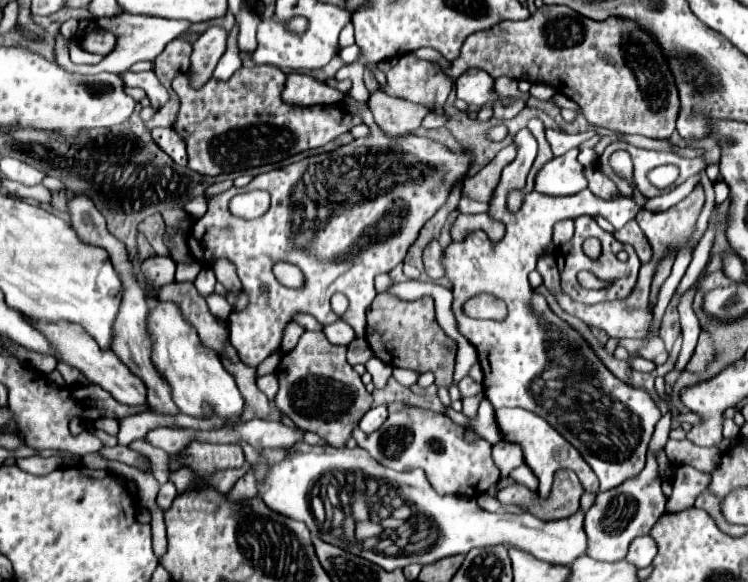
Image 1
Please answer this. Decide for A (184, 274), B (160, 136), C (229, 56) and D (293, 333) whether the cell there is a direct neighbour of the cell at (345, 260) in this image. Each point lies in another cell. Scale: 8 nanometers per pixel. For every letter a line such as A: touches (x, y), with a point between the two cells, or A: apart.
A: touches (198, 261)
B: apart
C: apart
D: touches (282, 333)

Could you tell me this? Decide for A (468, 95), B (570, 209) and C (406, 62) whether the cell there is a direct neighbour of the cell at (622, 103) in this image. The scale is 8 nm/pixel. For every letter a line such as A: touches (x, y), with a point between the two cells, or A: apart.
A: touches (483, 70)
B: apart
C: touches (442, 73)

